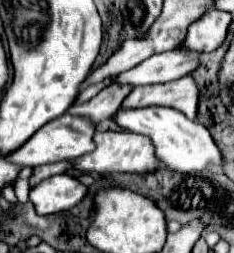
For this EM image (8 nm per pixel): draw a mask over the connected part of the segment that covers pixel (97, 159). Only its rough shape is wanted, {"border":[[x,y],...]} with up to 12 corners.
{"border":[[98,131],[96,149],[70,161],[76,171],[148,173],[152,141],[130,131]]}

